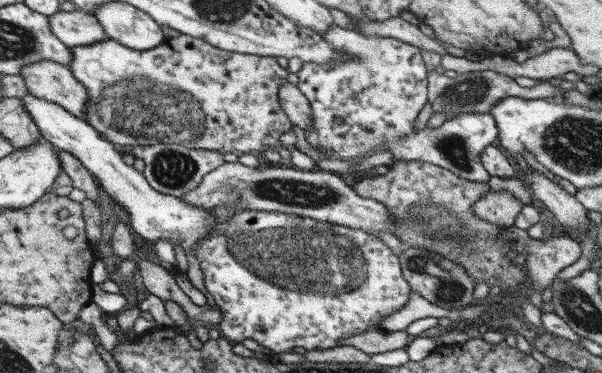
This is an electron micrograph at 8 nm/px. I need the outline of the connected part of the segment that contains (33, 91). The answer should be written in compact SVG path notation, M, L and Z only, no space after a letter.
M41 60L21 66L19 75L23 77L30 96L61 106L65 112L85 121L87 90L66 66Z

